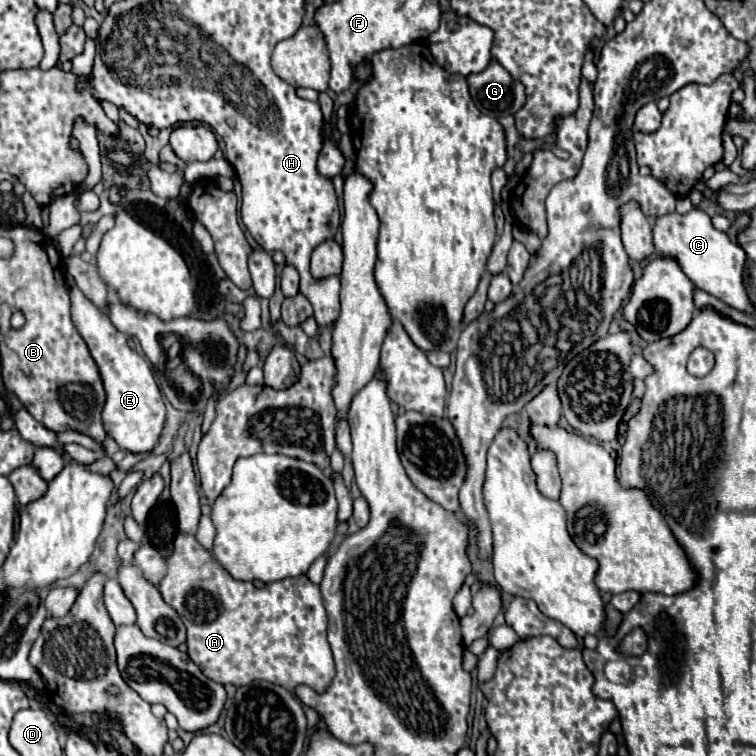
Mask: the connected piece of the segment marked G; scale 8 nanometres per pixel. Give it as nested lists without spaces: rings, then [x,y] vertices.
[[[490,62],[478,74],[470,74],[468,86],[476,108],[492,118],[512,116],[526,102],[522,82],[514,80],[498,62]]]

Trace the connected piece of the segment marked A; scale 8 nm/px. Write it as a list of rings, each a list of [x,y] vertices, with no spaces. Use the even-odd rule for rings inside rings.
[[[180,532],[174,540],[174,550],[170,554],[170,558],[166,560],[168,562],[168,572],[166,576],[162,578],[160,582],[160,594],[162,598],[166,600],[166,604],[170,604],[182,618],[182,622],[186,624],[188,628],[188,656],[192,658],[192,662],[208,676],[212,678],[214,682],[218,684],[234,684],[234,686],[246,686],[254,680],[268,680],[272,684],[278,684],[290,692],[294,692],[296,686],[304,684],[304,686],[310,686],[314,692],[322,694],[328,690],[332,678],[334,678],[334,658],[332,658],[332,650],[330,650],[330,644],[326,640],[326,624],[328,624],[328,618],[326,618],[326,610],[324,610],[324,604],[322,604],[322,596],[320,596],[320,588],[318,584],[312,584],[308,576],[302,578],[284,578],[284,580],[278,580],[278,582],[270,582],[270,584],[264,584],[264,588],[256,588],[252,582],[242,582],[242,580],[236,580],[232,578],[222,566],[220,562],[216,562],[216,558],[212,556],[212,552],[208,552],[192,534],[184,534]]]

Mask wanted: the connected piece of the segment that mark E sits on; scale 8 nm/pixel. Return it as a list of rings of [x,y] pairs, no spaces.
[[[66,276],[66,286],[70,290],[72,322],[78,328],[80,336],[84,336],[84,342],[88,344],[90,354],[96,360],[104,380],[106,388],[106,406],[102,410],[104,430],[108,432],[108,436],[116,440],[116,444],[122,450],[134,454],[152,452],[160,442],[160,434],[166,420],[166,408],[148,362],[126,344],[126,336],[114,328],[110,318],[80,292],[72,276]]]

